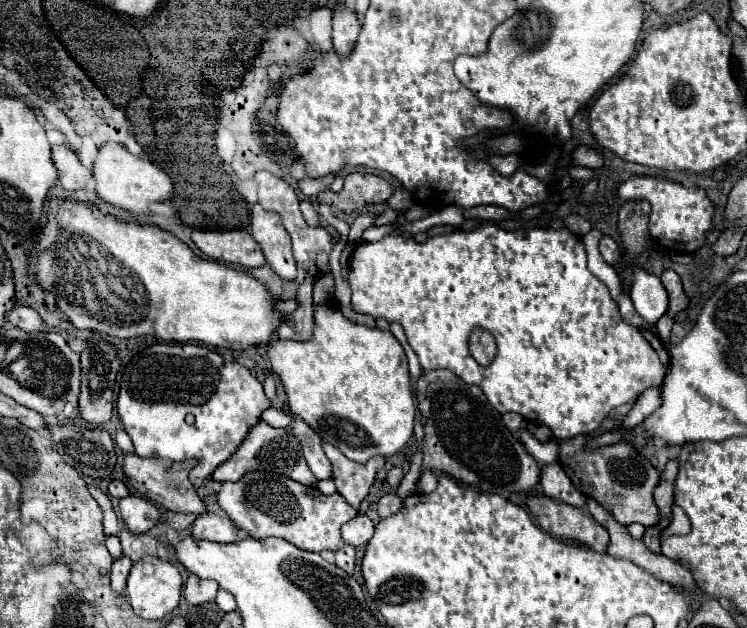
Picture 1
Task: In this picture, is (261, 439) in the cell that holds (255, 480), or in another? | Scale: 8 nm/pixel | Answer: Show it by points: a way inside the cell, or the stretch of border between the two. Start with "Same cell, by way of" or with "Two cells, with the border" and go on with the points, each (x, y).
Two cells, with the border (218, 485), (223, 482), (238, 482), (241, 476), (248, 471), (261, 469), (265, 472), (288, 476), (291, 480), (299, 482), (299, 484), (310, 486)

